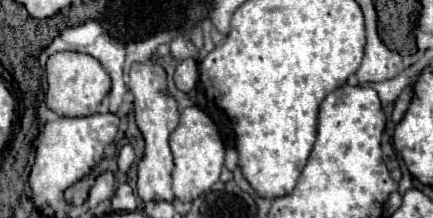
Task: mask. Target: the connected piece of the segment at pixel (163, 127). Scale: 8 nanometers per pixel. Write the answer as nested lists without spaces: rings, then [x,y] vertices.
[[[133,63],[129,71],[129,89],[135,97],[135,121],[145,137],[145,157],[139,163],[137,193],[143,201],[173,201],[171,173],[173,157],[169,149],[169,135],[179,125],[177,101],[167,93],[167,73],[159,63]]]

